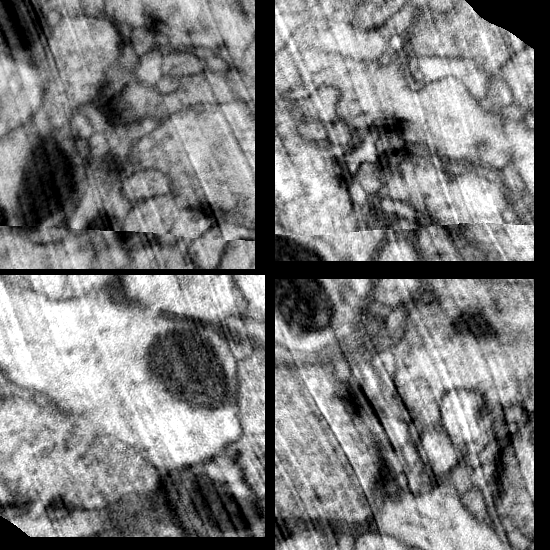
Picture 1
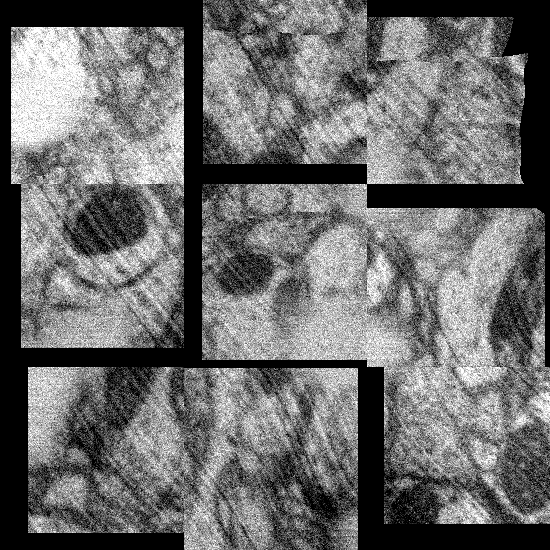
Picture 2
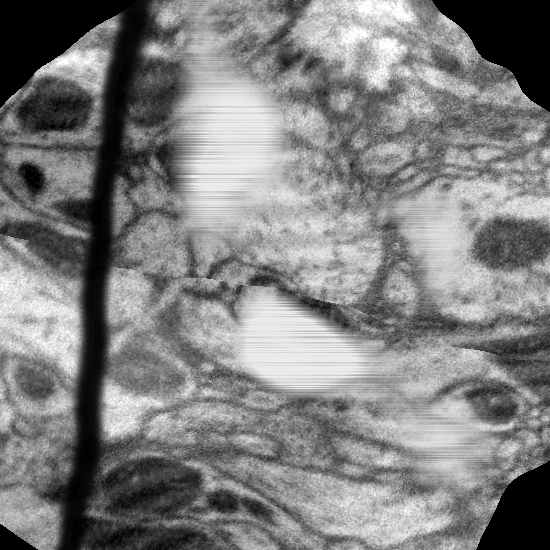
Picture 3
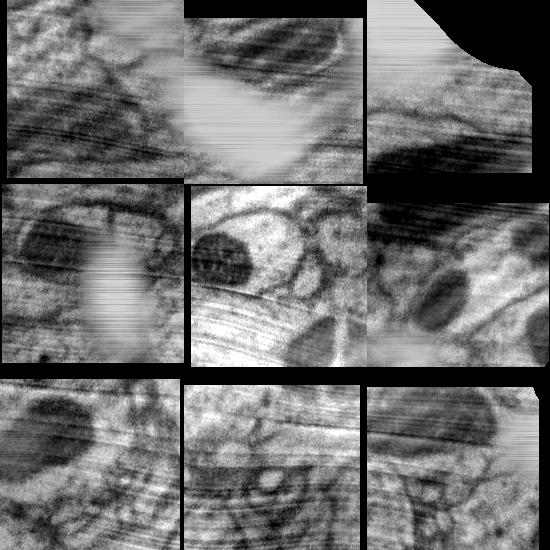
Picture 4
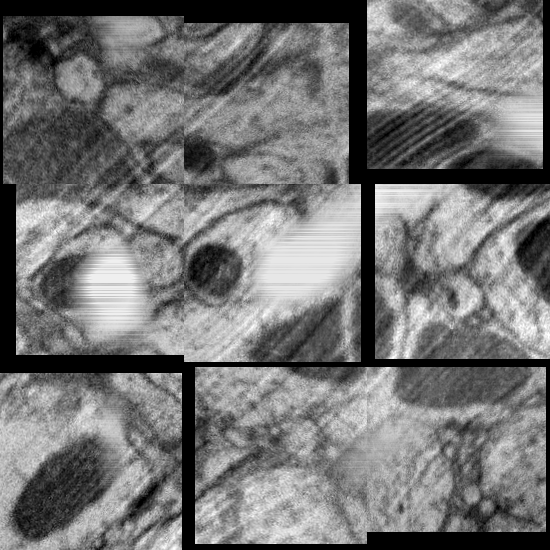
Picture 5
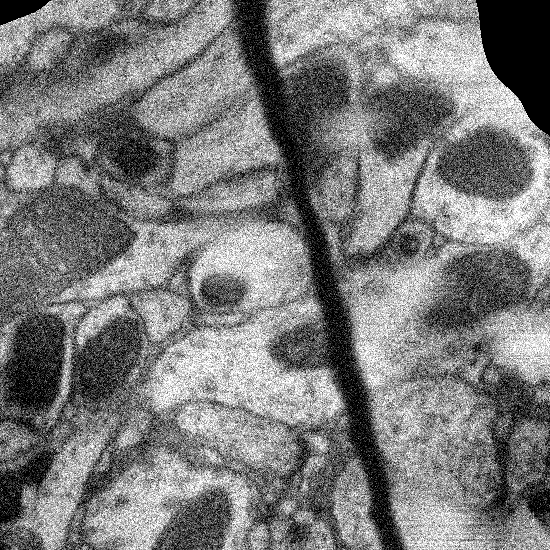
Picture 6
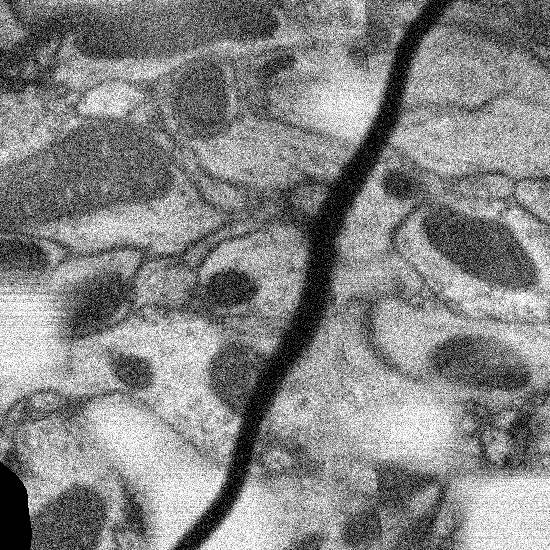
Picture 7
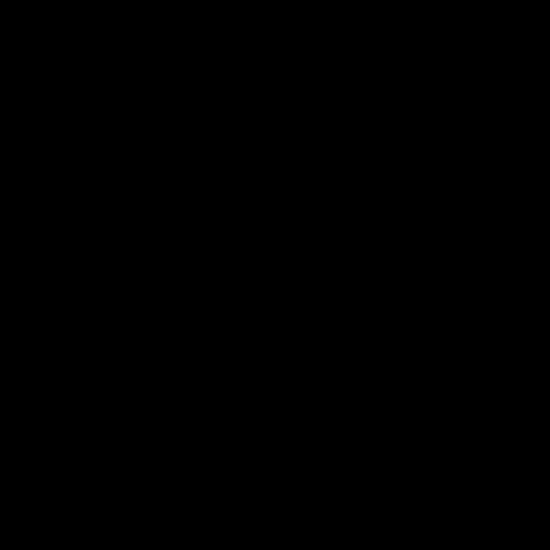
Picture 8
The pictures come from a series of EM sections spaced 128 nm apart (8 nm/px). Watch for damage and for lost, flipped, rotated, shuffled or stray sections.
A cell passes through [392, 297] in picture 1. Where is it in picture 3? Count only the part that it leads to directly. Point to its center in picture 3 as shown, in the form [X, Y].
[401, 293]

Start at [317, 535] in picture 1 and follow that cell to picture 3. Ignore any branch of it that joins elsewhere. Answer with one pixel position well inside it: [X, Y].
[255, 541]

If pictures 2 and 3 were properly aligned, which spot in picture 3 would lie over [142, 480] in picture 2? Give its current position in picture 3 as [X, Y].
[404, 354]

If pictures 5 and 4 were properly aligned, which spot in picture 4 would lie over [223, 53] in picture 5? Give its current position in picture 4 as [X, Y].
[298, 33]

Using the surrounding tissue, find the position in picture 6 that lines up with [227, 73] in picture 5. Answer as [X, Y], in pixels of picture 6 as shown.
[180, 51]

